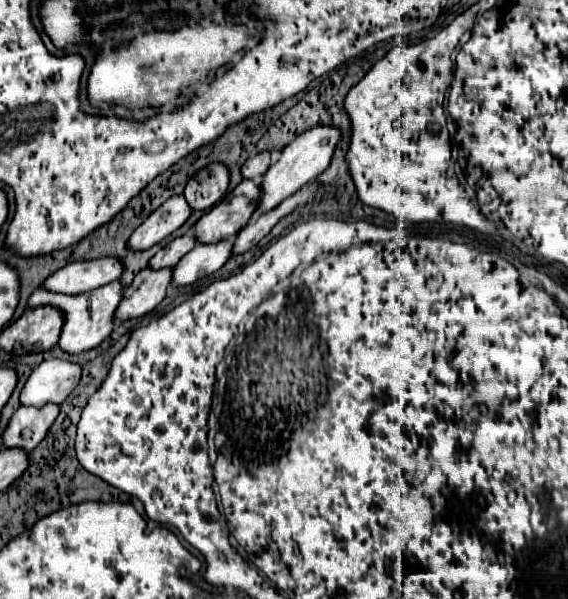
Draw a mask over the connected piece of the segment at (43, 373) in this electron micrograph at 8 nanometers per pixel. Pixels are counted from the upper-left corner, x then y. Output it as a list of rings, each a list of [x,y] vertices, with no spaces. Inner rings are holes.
[[[64,359],[42,361],[26,381],[20,401],[22,405],[44,405],[48,401],[62,403],[80,383],[82,365]]]

